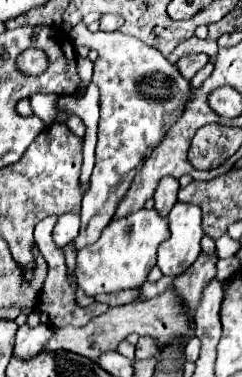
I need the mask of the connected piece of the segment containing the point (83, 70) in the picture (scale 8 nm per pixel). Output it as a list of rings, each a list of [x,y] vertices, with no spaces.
[[[88,57],[86,59],[78,59],[78,75],[86,85],[92,81],[92,61]]]

